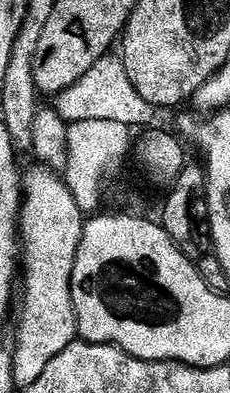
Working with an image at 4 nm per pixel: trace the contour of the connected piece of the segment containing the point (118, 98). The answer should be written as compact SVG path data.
M107 54L94 62L82 78L57 95L54 107L66 123L80 120L115 120L116 123L131 128L151 125L156 114L155 107L148 104L133 87L121 57L116 54Z

